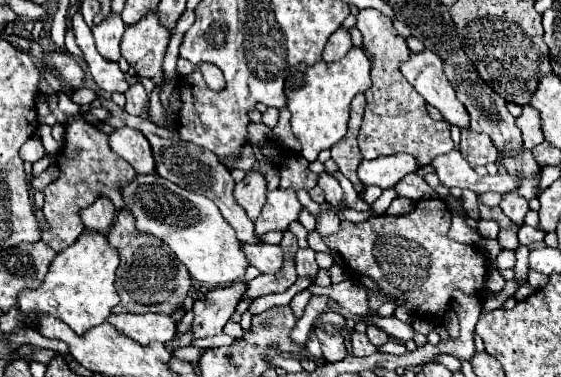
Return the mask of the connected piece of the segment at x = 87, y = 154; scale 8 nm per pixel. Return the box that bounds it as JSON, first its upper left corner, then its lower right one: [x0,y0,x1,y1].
[42,117,136,253]

